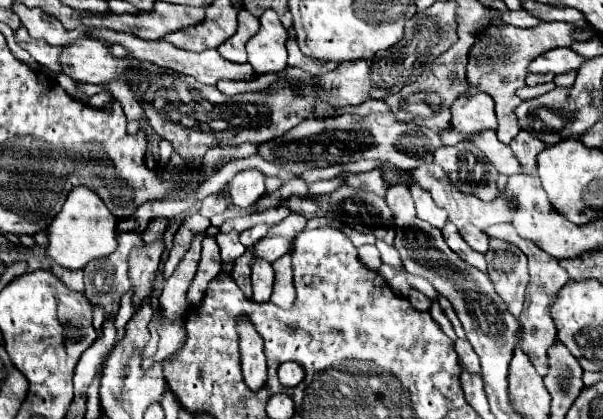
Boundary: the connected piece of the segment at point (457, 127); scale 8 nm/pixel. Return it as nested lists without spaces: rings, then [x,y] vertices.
[[[477,91],[473,95],[459,95],[459,99],[451,107],[453,121],[451,131],[443,131],[441,141],[443,145],[457,145],[465,143],[471,135],[483,129],[497,129],[495,117],[495,103],[491,95]]]

